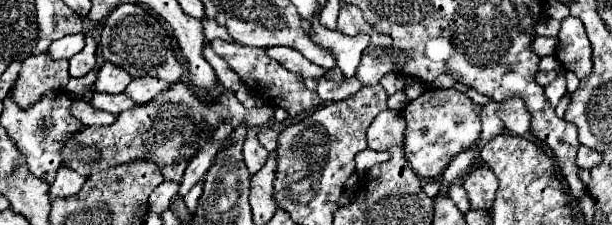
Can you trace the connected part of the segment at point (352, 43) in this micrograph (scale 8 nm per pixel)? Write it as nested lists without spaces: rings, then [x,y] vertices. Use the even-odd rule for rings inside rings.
[[[319,17],[312,19],[312,29],[310,29],[310,39],[318,43],[330,43],[330,51],[336,59],[336,67],[346,75],[352,77],[356,73],[356,67],[360,63],[362,51],[370,43],[368,35],[356,35],[356,37],[344,37],[338,31],[330,31],[322,27]]]

